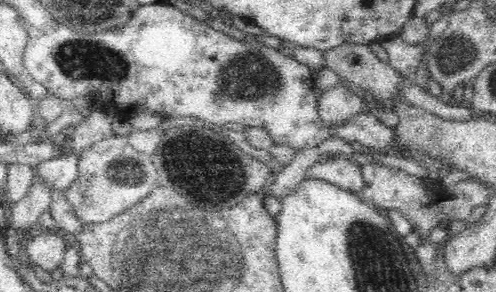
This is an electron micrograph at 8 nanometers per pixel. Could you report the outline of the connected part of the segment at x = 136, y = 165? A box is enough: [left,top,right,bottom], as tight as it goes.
[63,134,159,226]

